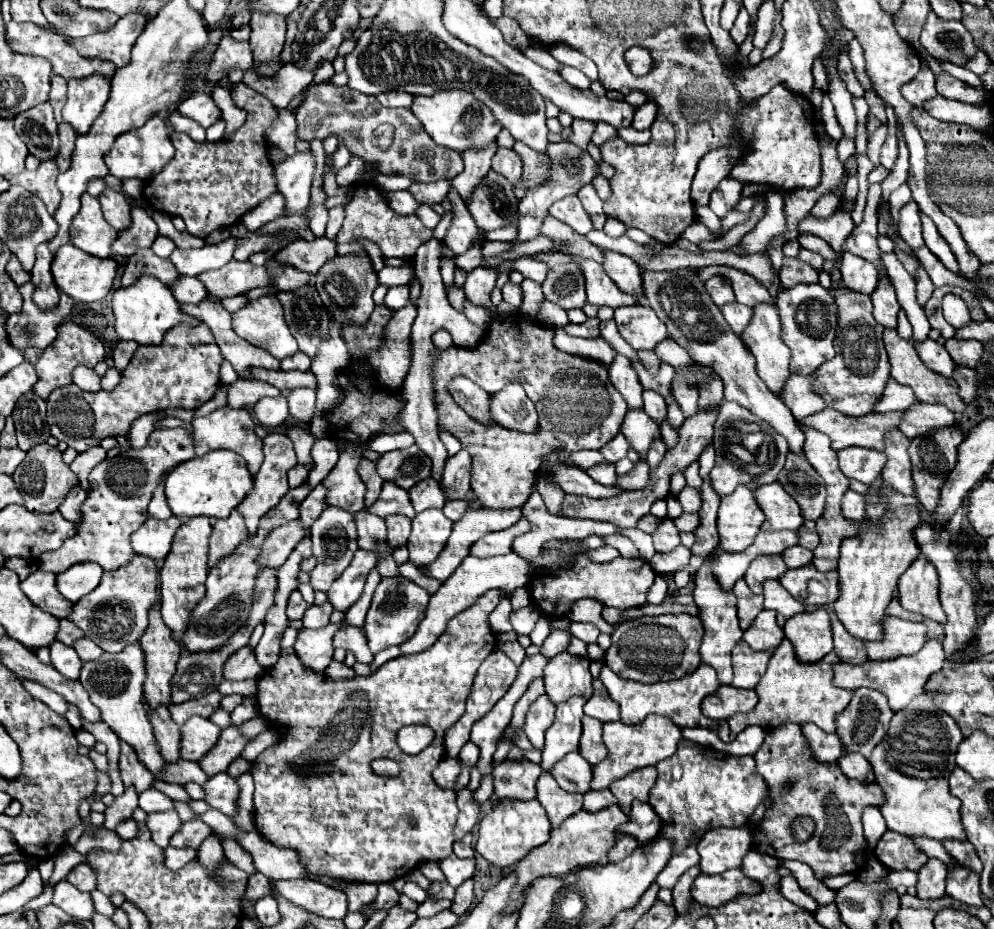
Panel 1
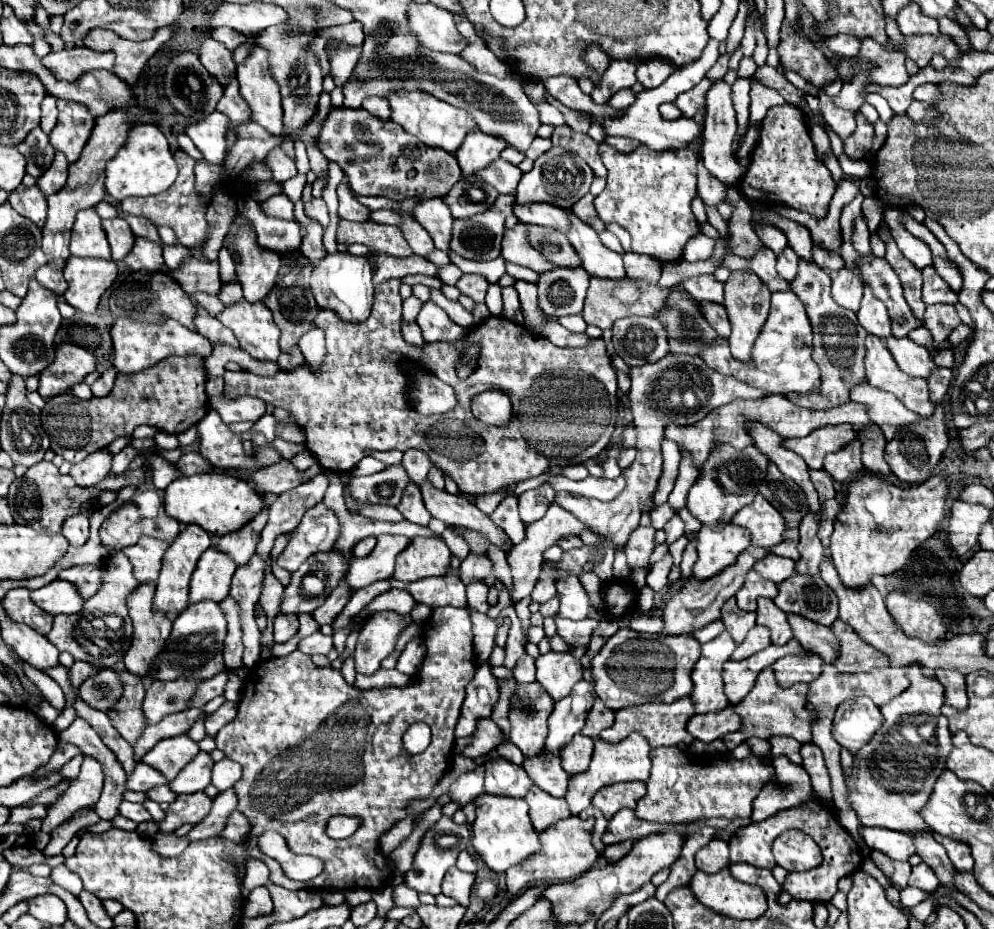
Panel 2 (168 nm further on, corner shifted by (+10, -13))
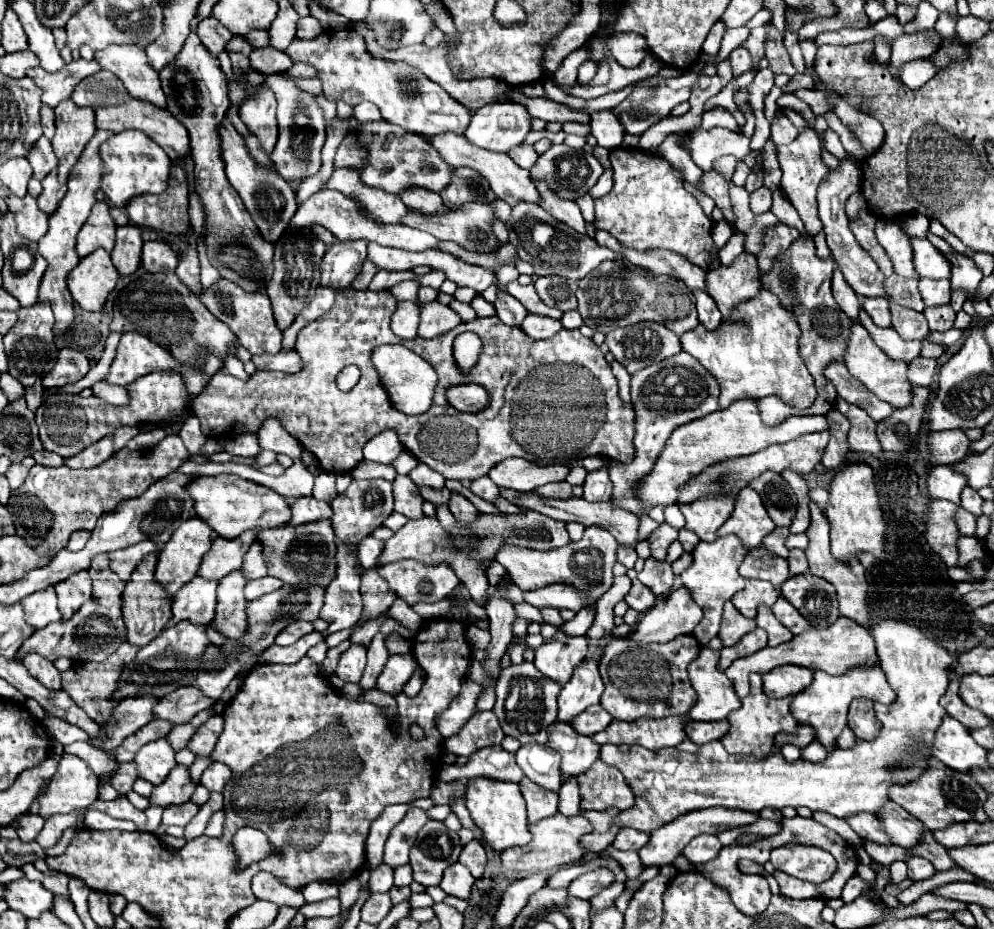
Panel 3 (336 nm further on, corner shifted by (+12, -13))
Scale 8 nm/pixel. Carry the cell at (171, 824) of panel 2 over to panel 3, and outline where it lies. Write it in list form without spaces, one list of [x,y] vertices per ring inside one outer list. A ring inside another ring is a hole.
[[[192,801],[184,803],[184,805],[172,805],[172,807],[164,809],[164,817],[162,817],[162,825],[160,825],[158,833],[162,835],[166,831],[166,827],[170,827],[170,825],[186,827],[196,813],[198,813],[198,805],[194,805]]]

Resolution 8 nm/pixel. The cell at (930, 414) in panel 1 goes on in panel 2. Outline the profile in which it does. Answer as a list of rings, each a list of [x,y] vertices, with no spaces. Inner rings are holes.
[[[862,383],[856,389],[852,389],[852,401],[862,403],[870,409],[870,417],[882,429],[886,441],[892,441],[900,427],[906,427],[922,419],[920,415],[908,411],[894,395],[878,391],[870,383]]]

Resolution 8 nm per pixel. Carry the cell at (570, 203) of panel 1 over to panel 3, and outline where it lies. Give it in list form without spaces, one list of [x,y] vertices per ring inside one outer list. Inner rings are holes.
[[[450,131],[438,133],[438,135],[420,135],[420,137],[424,137],[450,167],[472,167],[472,169],[476,169],[482,177],[488,179],[496,197],[504,199],[508,205],[516,205],[518,199],[524,199],[528,203],[538,203],[536,187],[530,181],[530,173],[526,169],[518,167],[506,153],[496,153],[496,151],[476,147],[464,135],[456,135],[456,133],[450,133]]]

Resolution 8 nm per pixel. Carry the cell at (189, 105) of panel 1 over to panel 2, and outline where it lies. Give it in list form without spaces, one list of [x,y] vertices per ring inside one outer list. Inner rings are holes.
[[[214,111],[208,117],[204,117],[202,121],[188,125],[184,133],[194,141],[194,145],[198,147],[198,151],[204,155],[206,161],[210,161],[214,165],[222,165],[224,153],[226,153],[224,133],[226,133],[228,125],[230,125],[228,117]]]

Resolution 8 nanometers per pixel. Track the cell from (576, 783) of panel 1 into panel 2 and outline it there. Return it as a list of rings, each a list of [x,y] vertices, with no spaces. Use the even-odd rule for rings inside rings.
[[[540,753],[540,757],[524,759],[524,769],[530,775],[530,779],[552,797],[564,797],[568,791],[570,775],[562,769],[560,757],[546,757],[546,753]]]

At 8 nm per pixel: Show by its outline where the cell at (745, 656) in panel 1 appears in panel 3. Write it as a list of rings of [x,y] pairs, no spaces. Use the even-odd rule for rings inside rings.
[[[840,617],[832,627],[828,629],[808,629],[806,633],[796,635],[792,641],[778,645],[778,647],[764,647],[760,653],[748,655],[736,663],[730,665],[730,669],[726,671],[728,679],[734,683],[734,689],[738,693],[738,697],[746,697],[748,695],[748,675],[750,673],[768,673],[774,667],[780,665],[800,665],[806,669],[822,669],[830,675],[842,675],[844,671],[852,669],[852,667],[870,667],[876,661],[876,647],[874,647],[874,639],[872,635],[858,623]]]

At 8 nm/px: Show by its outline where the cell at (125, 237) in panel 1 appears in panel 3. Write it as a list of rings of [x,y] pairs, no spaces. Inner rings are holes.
[[[146,241],[142,249],[142,267],[150,273],[174,271],[178,265],[178,255],[166,241]]]

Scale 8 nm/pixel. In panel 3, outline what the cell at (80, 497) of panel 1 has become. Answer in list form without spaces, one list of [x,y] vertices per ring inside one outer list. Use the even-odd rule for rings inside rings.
[[[74,531],[72,537],[70,537],[70,543],[68,543],[68,551],[80,551],[80,549],[84,549],[88,537],[90,537],[90,531]]]

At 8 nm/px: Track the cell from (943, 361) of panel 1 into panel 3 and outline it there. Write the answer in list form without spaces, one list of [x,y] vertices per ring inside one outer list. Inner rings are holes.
[[[860,309],[858,321],[868,329],[870,337],[874,339],[874,343],[892,359],[902,359],[902,361],[912,361],[916,355],[920,355],[920,341],[906,341],[902,339],[892,327],[882,329],[878,325],[872,323],[872,319],[868,317],[868,313],[864,309]]]

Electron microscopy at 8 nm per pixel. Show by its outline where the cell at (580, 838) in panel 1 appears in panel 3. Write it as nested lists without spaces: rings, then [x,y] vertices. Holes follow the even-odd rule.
[[[556,813],[554,817],[542,819],[538,823],[530,823],[528,829],[532,833],[532,841],[528,845],[510,847],[510,849],[504,849],[500,853],[504,867],[516,869],[516,871],[530,871],[530,873],[552,873],[562,865],[576,863],[576,861],[582,859],[584,849],[580,849],[578,841],[580,841],[582,835],[592,831],[592,823],[588,819],[584,819],[582,815],[566,817],[562,813]]]

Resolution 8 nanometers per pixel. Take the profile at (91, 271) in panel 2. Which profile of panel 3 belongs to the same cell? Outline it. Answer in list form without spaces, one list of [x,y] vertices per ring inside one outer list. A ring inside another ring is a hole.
[[[104,249],[90,253],[68,273],[68,289],[74,301],[86,311],[100,311],[116,281],[118,271],[110,261],[110,253]]]

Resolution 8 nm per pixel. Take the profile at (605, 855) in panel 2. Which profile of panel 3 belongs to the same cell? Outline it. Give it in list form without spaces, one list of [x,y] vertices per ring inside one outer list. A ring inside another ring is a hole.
[[[620,829],[614,841],[614,849],[642,849],[650,839],[650,833],[634,831],[634,829]]]

